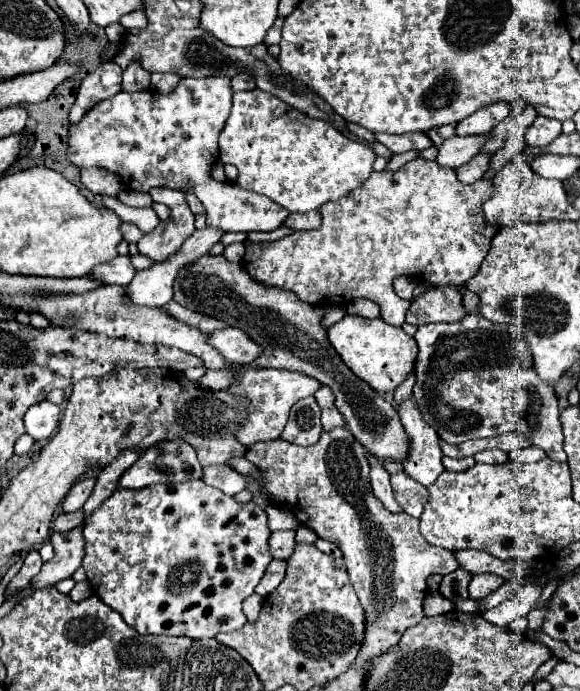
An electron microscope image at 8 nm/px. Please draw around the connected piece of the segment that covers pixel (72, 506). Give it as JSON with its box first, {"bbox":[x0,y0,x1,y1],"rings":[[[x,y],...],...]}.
{"bbox":[61,477,95,513],"rings":[[[87,477],[87,479],[77,481],[77,483],[71,487],[71,491],[65,495],[63,503],[61,503],[61,505],[63,505],[63,511],[65,511],[65,513],[79,511],[79,509],[85,505],[85,501],[89,499],[93,487],[95,487],[95,479],[93,479],[93,477]]]}

